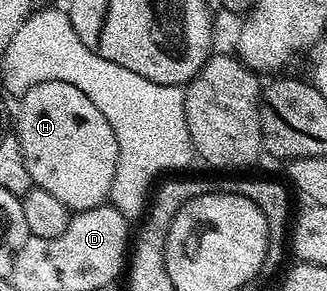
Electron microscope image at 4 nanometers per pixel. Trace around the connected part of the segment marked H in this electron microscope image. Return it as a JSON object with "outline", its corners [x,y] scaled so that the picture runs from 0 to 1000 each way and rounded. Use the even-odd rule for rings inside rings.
{"outline":[[[147,275],[86,302],[58,351],[67,354],[55,378],[49,364],[49,457],[73,522],[73,567],[86,577],[86,605],[98,605],[104,639],[171,674],[171,687],[220,729],[315,704],[336,677],[343,605],[355,605],[361,574],[355,467],[343,454],[343,426],[318,412],[318,385],[306,385],[306,371],[294,371],[294,357],[281,357],[245,302],[183,275]]]}

